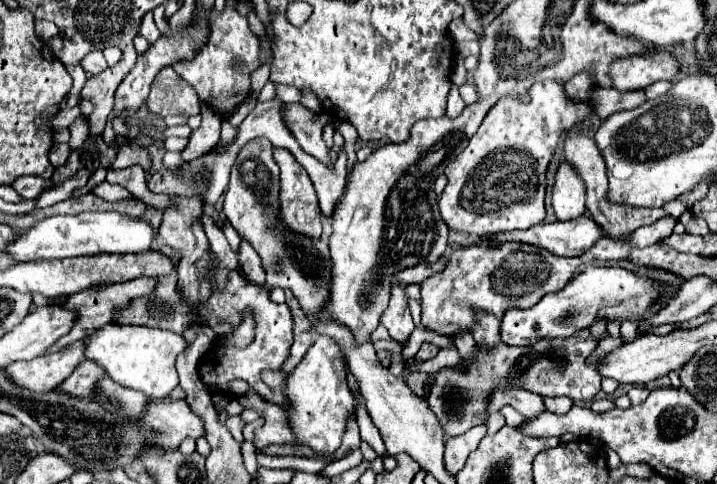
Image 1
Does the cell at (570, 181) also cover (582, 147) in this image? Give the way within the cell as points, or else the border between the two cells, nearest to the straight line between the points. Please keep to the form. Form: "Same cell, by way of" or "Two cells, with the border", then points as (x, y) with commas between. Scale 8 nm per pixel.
Two cells, with the border (565, 159), (575, 166), (575, 169), (578, 171), (578, 174), (584, 179), (586, 187), (587, 214)

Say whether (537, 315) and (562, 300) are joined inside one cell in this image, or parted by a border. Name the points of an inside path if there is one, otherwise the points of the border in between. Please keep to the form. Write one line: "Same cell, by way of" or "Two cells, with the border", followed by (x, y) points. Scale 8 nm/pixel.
Same cell, by way of (550, 307)

